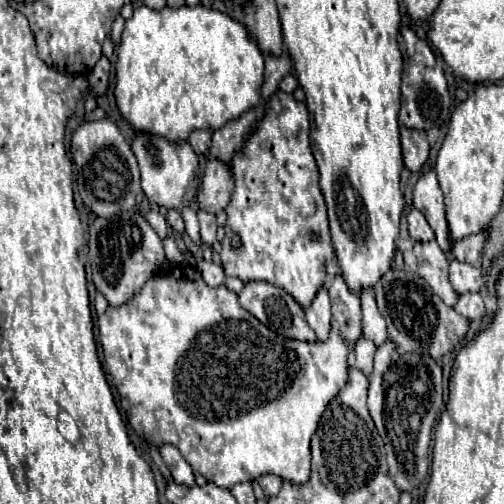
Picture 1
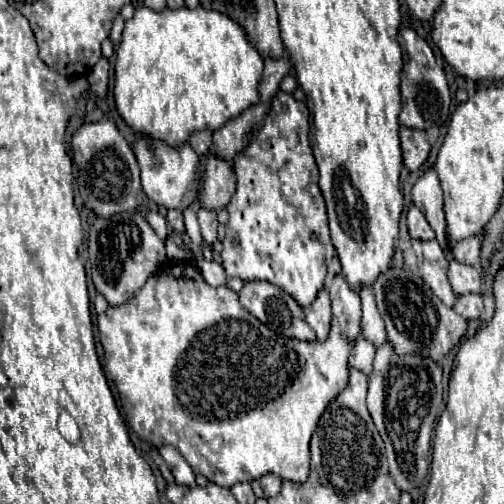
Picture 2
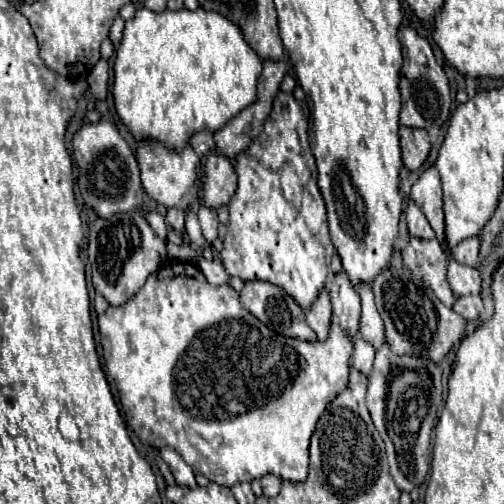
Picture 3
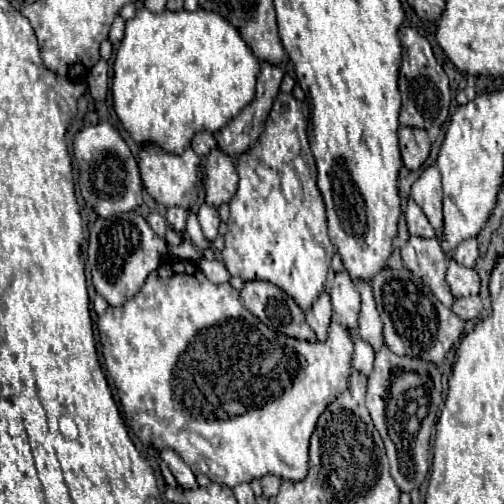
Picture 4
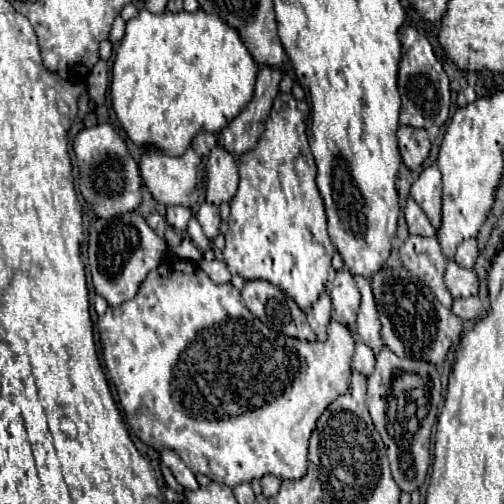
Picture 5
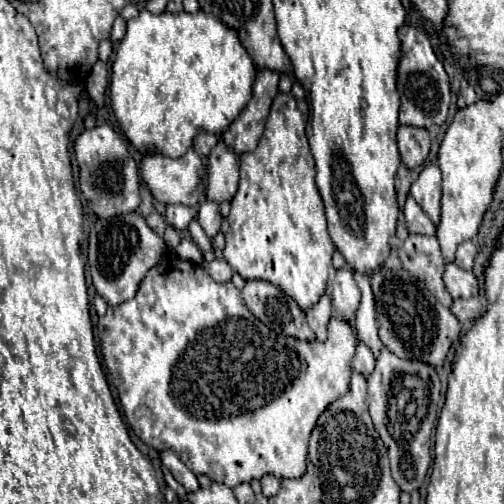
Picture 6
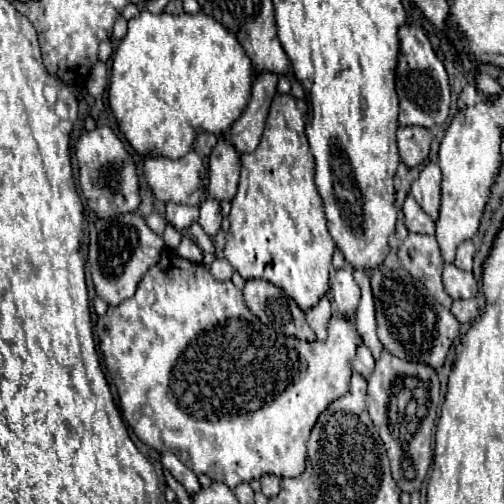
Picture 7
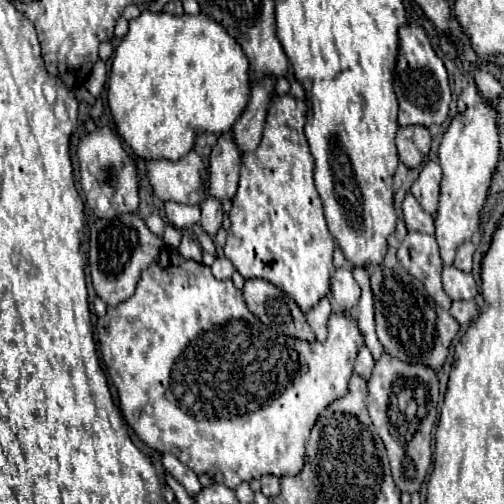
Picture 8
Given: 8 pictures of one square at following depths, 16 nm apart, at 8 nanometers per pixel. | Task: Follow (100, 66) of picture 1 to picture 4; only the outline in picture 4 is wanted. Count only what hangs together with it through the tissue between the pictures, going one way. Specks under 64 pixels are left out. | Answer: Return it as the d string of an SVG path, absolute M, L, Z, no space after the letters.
M98 60L92 72L88 74L88 92L96 102L102 102L106 98L108 90L108 64L106 60Z

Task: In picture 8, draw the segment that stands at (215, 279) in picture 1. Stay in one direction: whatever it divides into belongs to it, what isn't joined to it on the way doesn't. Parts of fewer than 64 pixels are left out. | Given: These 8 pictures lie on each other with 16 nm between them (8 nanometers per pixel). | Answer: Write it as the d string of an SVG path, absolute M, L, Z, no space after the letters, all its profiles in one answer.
M222 256L222 258L216 258L210 268L212 268L212 274L214 274L218 280L226 280L226 278L230 278L232 272L234 272L232 262L230 262L228 258L224 258L224 256Z

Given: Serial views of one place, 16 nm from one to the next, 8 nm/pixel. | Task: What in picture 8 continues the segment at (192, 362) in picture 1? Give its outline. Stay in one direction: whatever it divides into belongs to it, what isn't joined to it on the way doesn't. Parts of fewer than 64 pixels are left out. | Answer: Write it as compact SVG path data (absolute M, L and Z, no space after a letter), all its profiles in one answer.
M164 246L164 250L160 252L160 258L142 272L132 298L128 298L120 306L108 308L108 312L98 318L96 330L98 330L98 342L100 342L100 350L102 350L102 358L104 358L108 376L112 378L112 382L118 390L120 410L122 410L128 426L134 430L134 434L150 448L154 448L158 452L174 454L184 466L188 466L196 474L208 474L214 482L222 482L228 488L236 488L238 484L250 482L252 478L260 478L264 474L272 474L272 476L280 478L280 476L296 476L300 472L300 468L304 466L304 446L306 446L306 438L310 436L312 424L316 422L316 418L328 404L332 404L334 400L342 398L348 392L348 382L354 372L356 354L364 346L364 336L362 336L356 320L348 312L334 312L330 316L326 342L304 342L298 338L276 334L274 330L264 326L246 308L242 290L238 290L230 278L216 280L210 272L210 266L206 266L202 262L188 260L188 258L180 256L178 250L174 250L170 246Z

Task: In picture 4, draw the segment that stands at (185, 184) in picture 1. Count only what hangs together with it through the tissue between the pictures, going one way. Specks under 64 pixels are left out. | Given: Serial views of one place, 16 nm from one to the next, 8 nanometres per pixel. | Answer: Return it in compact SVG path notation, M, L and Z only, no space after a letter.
M144 144L140 150L140 174L146 190L150 196L164 204L164 206L184 206L190 208L198 202L198 168L200 168L200 158L192 148L186 148L184 154L174 156L162 150L158 144Z

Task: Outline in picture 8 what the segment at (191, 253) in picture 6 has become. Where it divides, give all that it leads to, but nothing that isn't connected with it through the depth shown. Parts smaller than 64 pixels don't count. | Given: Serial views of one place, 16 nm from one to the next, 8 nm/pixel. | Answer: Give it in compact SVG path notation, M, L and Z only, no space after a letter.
M186 232L182 236L182 244L178 246L178 252L184 256L184 258L192 258L192 260L202 260L202 250L198 246L198 242Z

